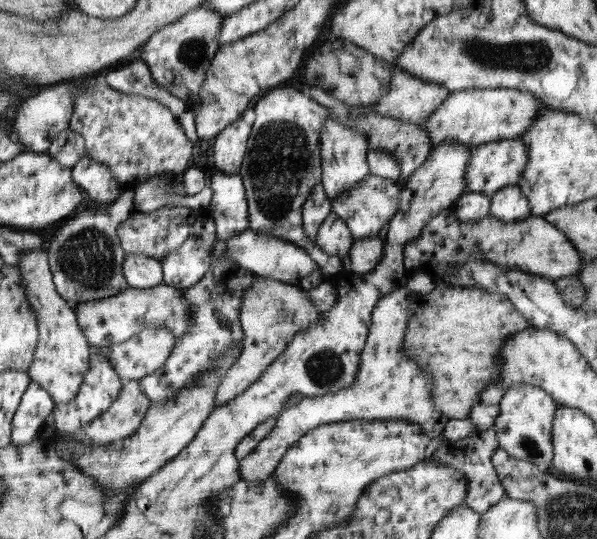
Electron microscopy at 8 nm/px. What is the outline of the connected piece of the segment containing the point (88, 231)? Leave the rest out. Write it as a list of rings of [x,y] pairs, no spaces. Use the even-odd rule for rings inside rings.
[[[127,187],[114,203],[87,207],[51,230],[46,247],[49,267],[56,291],[71,306],[108,298],[128,289],[123,276],[127,253],[119,238],[119,228],[120,223],[134,212],[134,193],[133,187]]]

